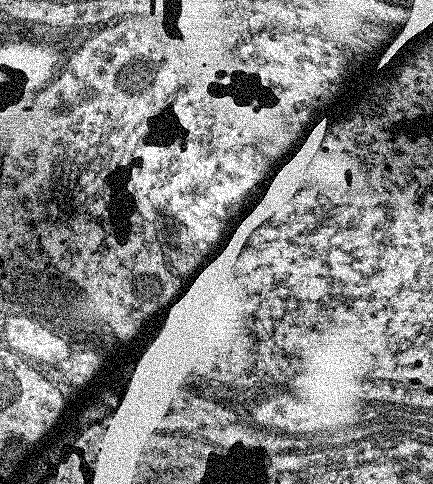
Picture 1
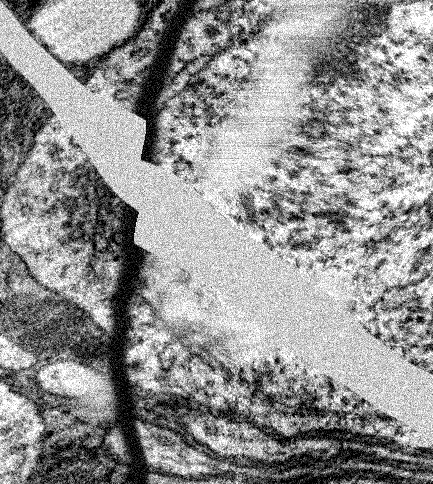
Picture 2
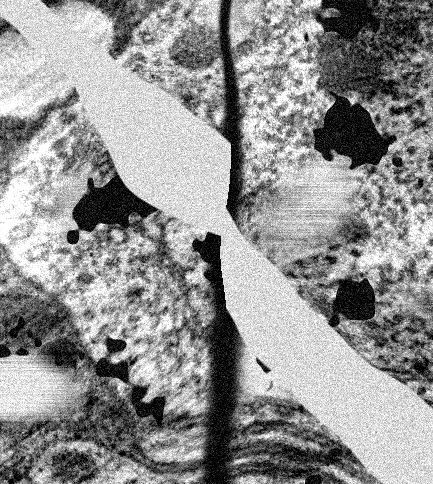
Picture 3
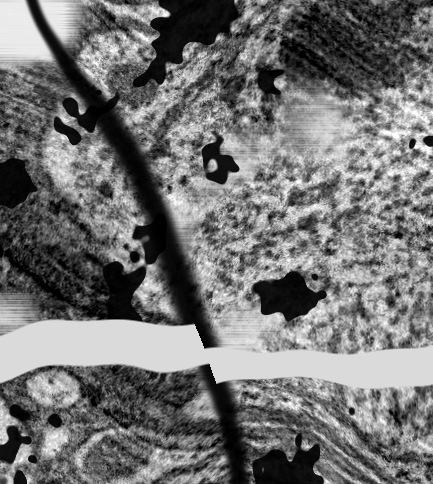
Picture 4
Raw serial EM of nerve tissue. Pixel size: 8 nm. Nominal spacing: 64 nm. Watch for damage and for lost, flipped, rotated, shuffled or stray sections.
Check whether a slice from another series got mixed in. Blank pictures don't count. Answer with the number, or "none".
none

